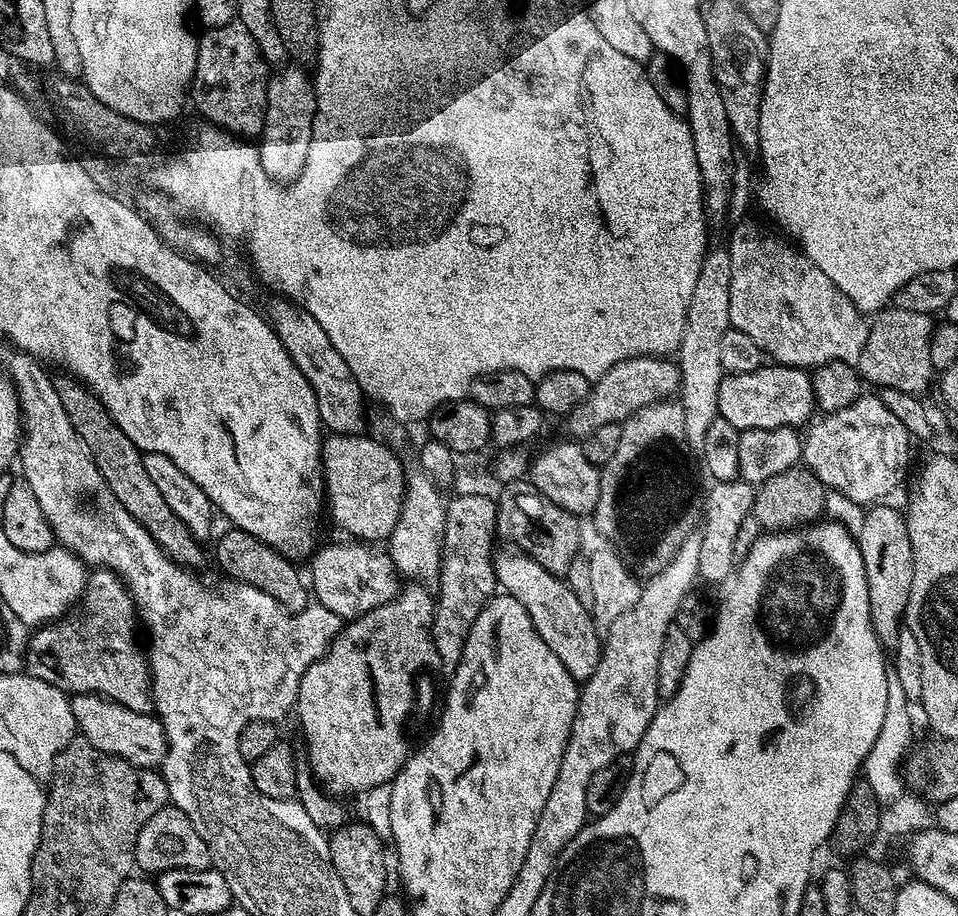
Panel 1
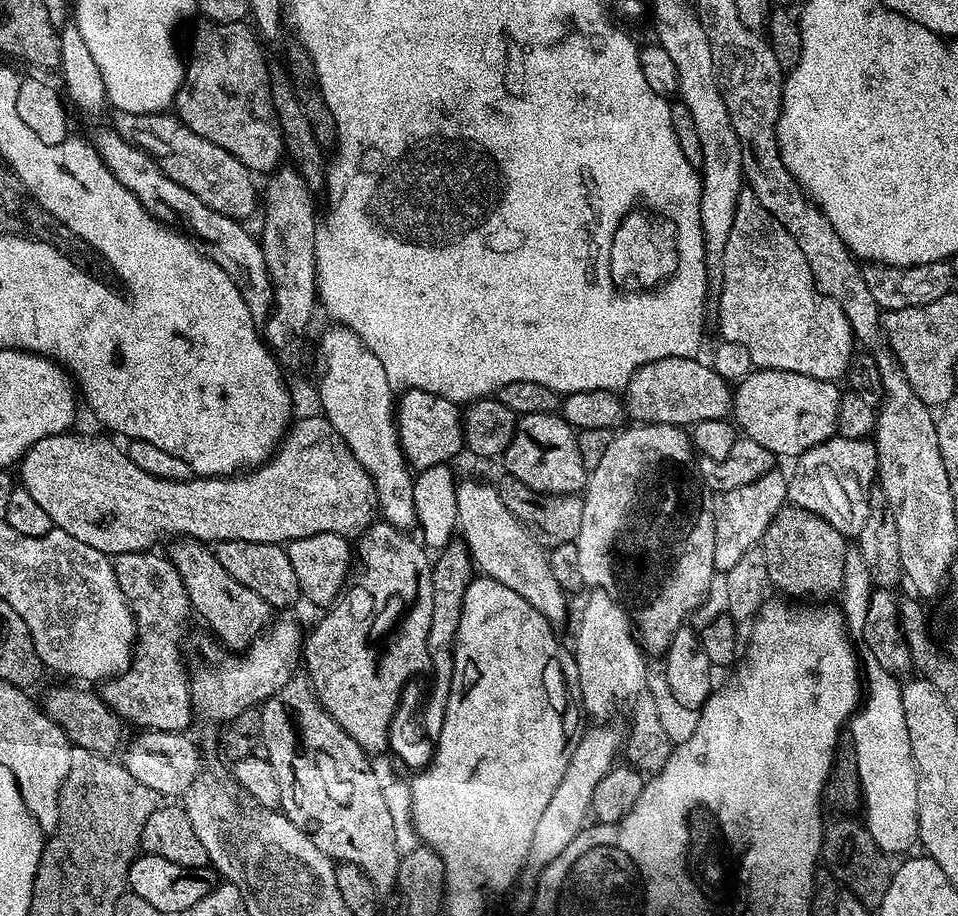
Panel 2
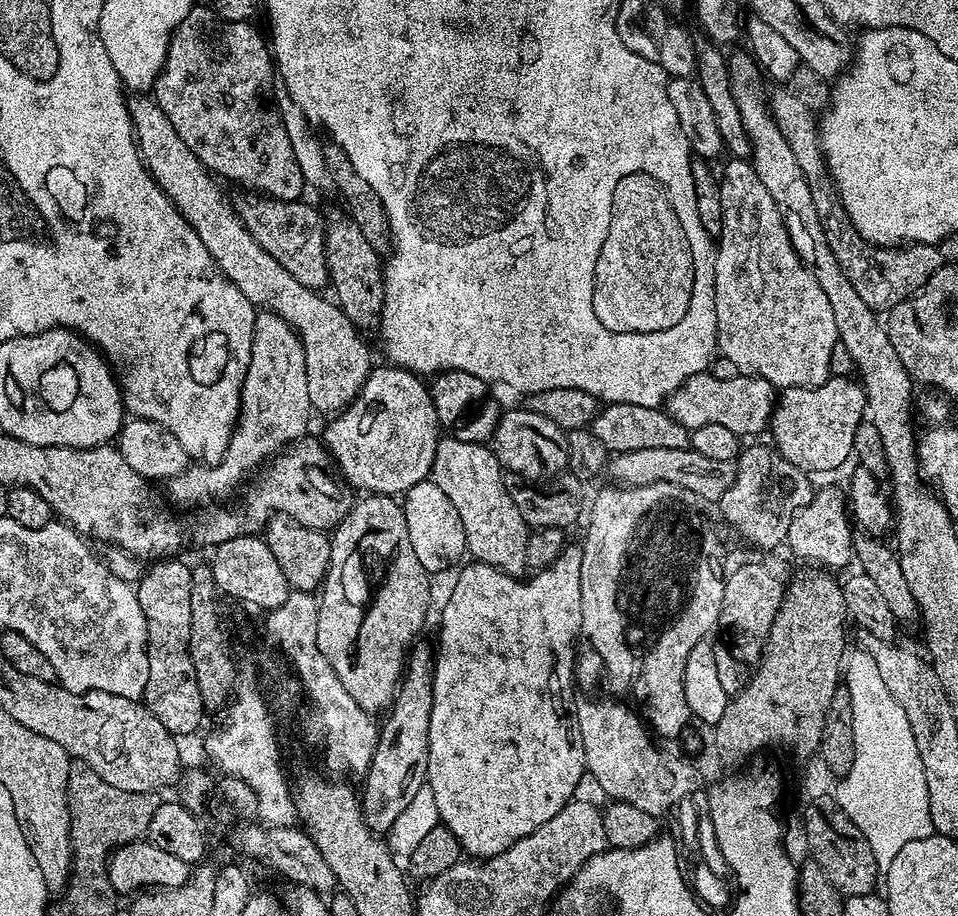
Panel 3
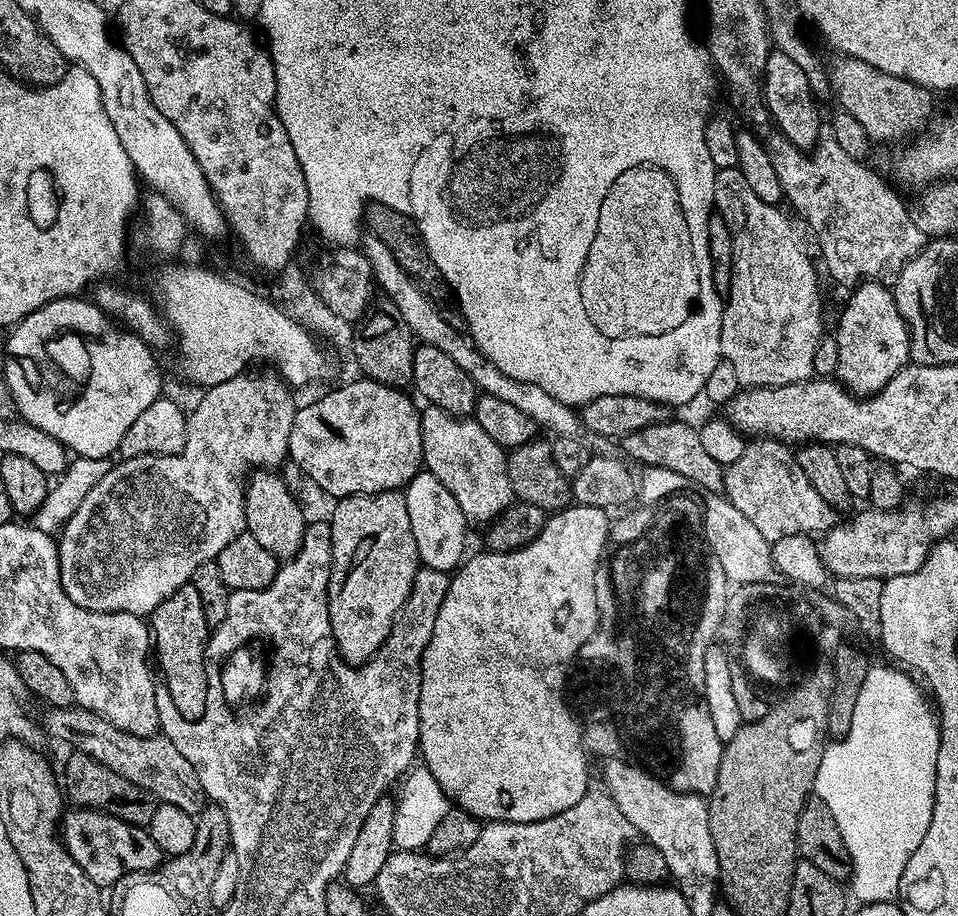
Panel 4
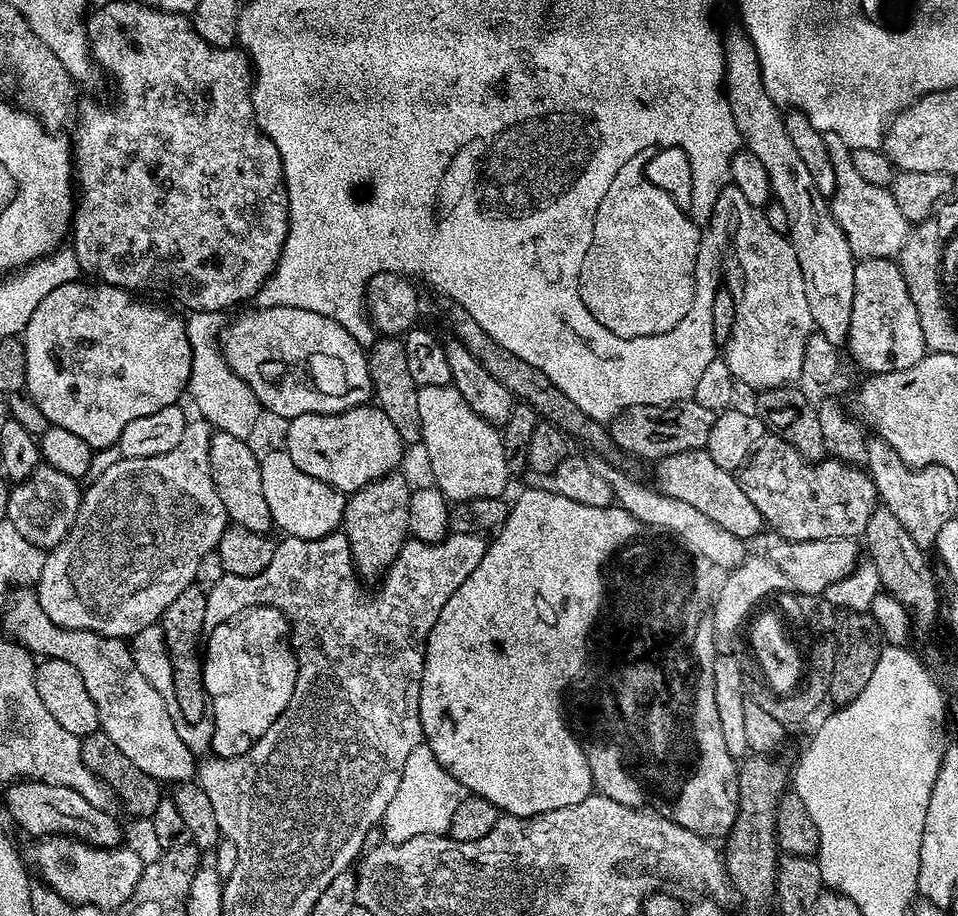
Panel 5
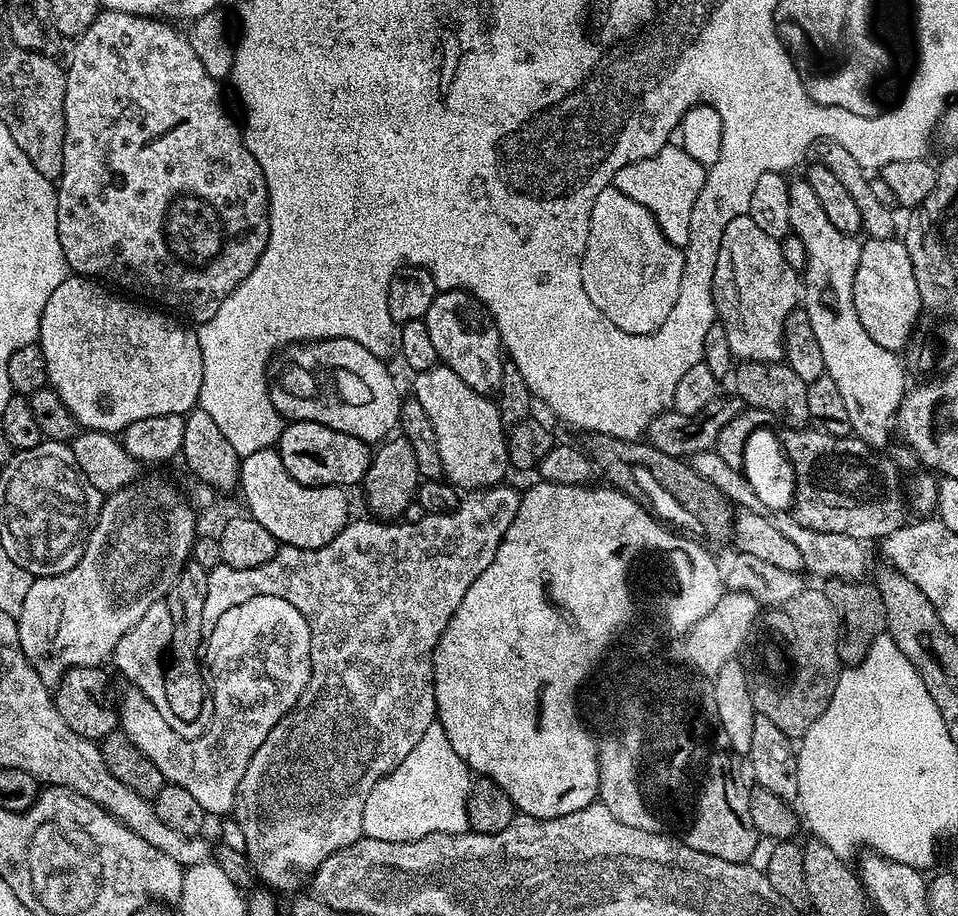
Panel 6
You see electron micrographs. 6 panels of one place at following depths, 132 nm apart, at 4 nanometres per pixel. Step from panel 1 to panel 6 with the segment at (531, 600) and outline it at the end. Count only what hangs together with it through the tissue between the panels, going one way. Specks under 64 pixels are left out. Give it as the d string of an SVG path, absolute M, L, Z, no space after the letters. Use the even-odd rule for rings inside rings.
M443 366L415 373L414 380L411 391L433 423L446 480L460 490L505 483L504 475L510 472L508 438L497 401L470 390L454 370Z

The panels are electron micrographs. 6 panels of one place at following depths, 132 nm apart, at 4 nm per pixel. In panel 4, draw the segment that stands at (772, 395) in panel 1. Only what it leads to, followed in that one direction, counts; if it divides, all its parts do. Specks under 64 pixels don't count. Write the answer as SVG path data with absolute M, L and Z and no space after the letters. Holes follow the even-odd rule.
M868 280L851 289L852 297L844 304L840 312L840 321L836 324L834 335L838 342L838 370L835 379L843 384L854 396L861 398L872 396L882 390L898 374L900 368L910 363L910 334L902 314L898 314L896 299L892 297L892 288L887 283Z

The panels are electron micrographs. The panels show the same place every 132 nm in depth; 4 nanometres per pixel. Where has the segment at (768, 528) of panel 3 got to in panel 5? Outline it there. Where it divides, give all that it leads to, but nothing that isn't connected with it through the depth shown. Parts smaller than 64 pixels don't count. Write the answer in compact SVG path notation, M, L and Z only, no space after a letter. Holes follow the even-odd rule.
M775 434L765 435L747 464L740 469L738 479L742 490L746 490L746 498L758 506L758 514L762 514L765 525L777 532L777 537L786 540L837 540L838 538L863 537L866 522L870 522L870 514L878 506L876 487L871 476L863 467L845 464L835 458L811 461L802 458L790 442Z

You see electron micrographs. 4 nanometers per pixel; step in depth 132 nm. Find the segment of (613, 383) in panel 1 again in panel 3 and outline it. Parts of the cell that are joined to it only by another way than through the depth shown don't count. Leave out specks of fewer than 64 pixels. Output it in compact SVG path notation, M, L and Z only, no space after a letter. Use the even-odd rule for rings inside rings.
M709 370L686 378L686 382L682 382L682 386L678 386L678 390L668 397L666 411L689 430L715 422L718 426L734 430L738 437L756 438L763 428L765 431L769 427L777 399L777 389L766 382L766 378L743 374L734 378L714 378Z

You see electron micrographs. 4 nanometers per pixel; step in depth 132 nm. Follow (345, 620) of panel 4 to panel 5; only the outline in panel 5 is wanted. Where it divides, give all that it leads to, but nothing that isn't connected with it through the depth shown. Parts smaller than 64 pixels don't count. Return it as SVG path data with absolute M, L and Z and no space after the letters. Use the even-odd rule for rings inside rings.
M399 471L390 472L347 497L342 531L348 535L352 558L356 561L361 577L383 577L410 538L411 498L414 488L413 485L408 485L406 477L400 475Z

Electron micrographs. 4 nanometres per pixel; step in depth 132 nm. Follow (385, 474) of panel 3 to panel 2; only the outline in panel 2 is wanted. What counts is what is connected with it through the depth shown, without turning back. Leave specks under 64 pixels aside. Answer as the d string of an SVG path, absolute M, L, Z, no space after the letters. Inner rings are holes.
M417 388L401 391L396 402L396 429L404 457L416 470L448 464L459 452L465 451L461 409L452 400L433 392Z

